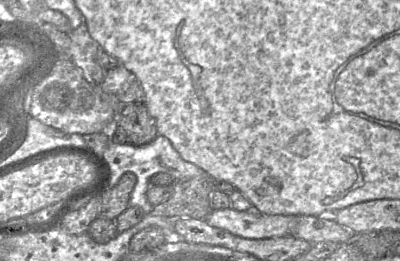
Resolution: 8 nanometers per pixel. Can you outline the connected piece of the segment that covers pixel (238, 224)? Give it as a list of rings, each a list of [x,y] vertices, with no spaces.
[[[231,207],[212,210],[205,219],[217,228],[248,239],[283,237],[295,227],[298,215],[264,214],[254,210],[238,211]]]

